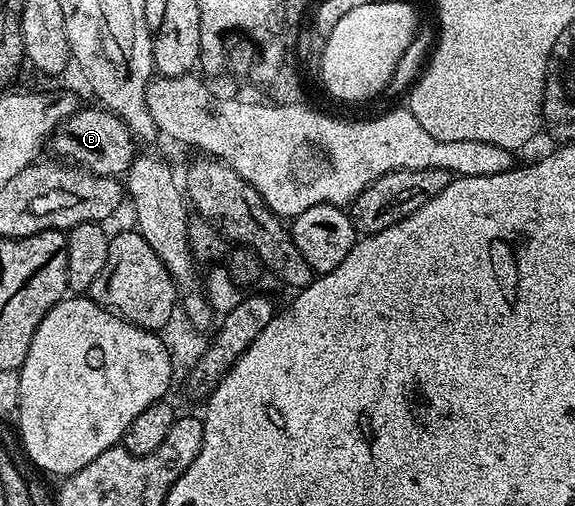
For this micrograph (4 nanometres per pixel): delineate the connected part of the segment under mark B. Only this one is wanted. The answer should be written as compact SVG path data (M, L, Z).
M102 106L94 107L80 107L68 120L64 120L49 141L50 151L55 151L60 161L86 168L98 176L122 177L131 171L131 164L137 155L137 141L120 116Z

